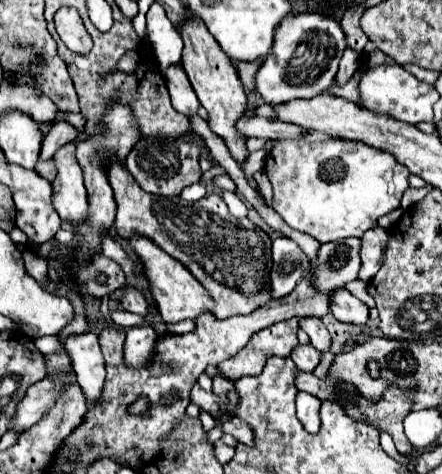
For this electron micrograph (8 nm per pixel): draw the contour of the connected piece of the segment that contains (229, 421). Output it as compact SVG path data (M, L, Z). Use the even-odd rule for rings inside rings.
M222 415L220 417L220 421L224 423L222 427L224 427L224 431L226 433L230 433L230 435L234 435L240 443L246 443L248 447L250 445L254 445L254 437L252 437L252 429L248 429L246 425L244 425L244 421L242 419L234 419L234 417L228 417L228 415Z

